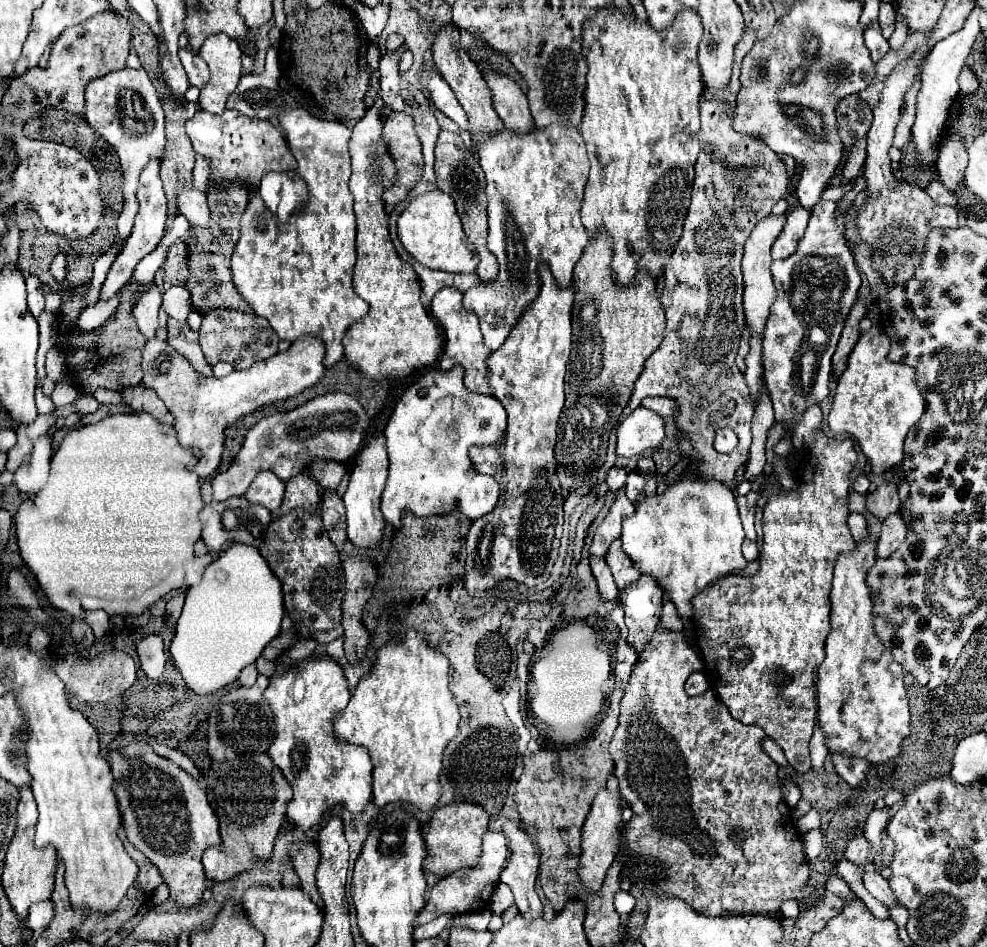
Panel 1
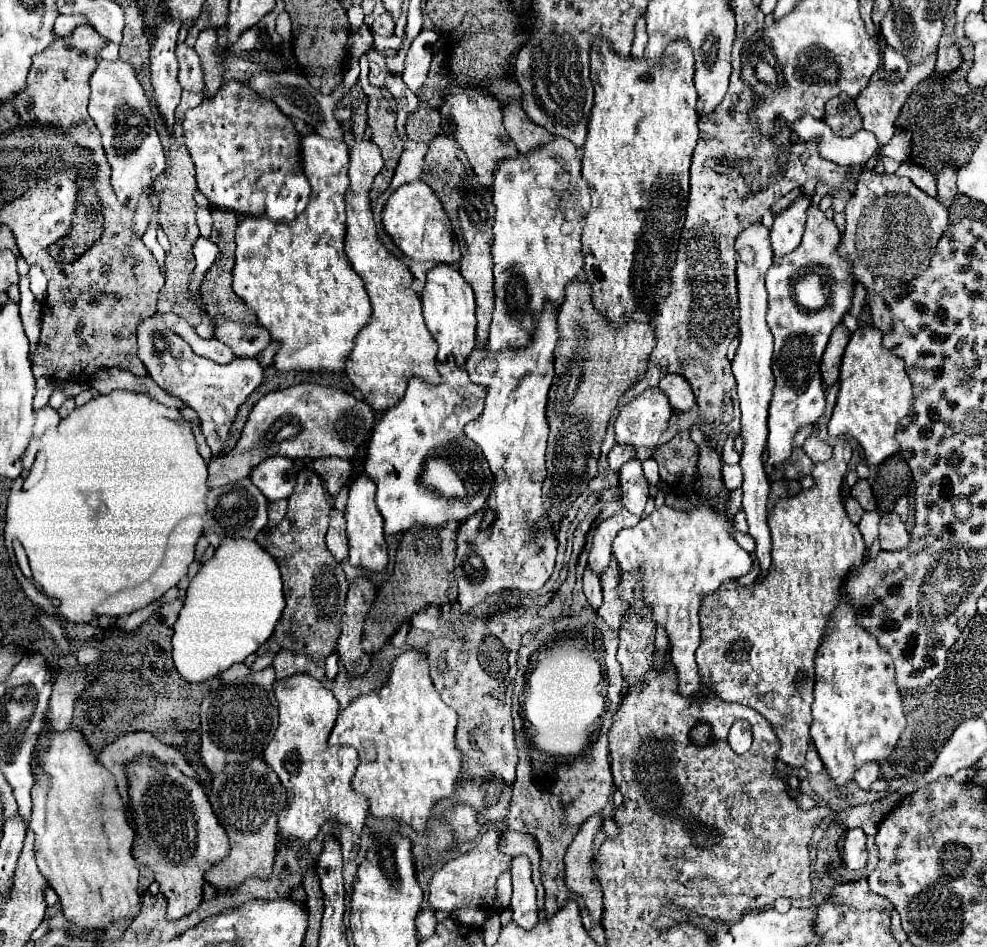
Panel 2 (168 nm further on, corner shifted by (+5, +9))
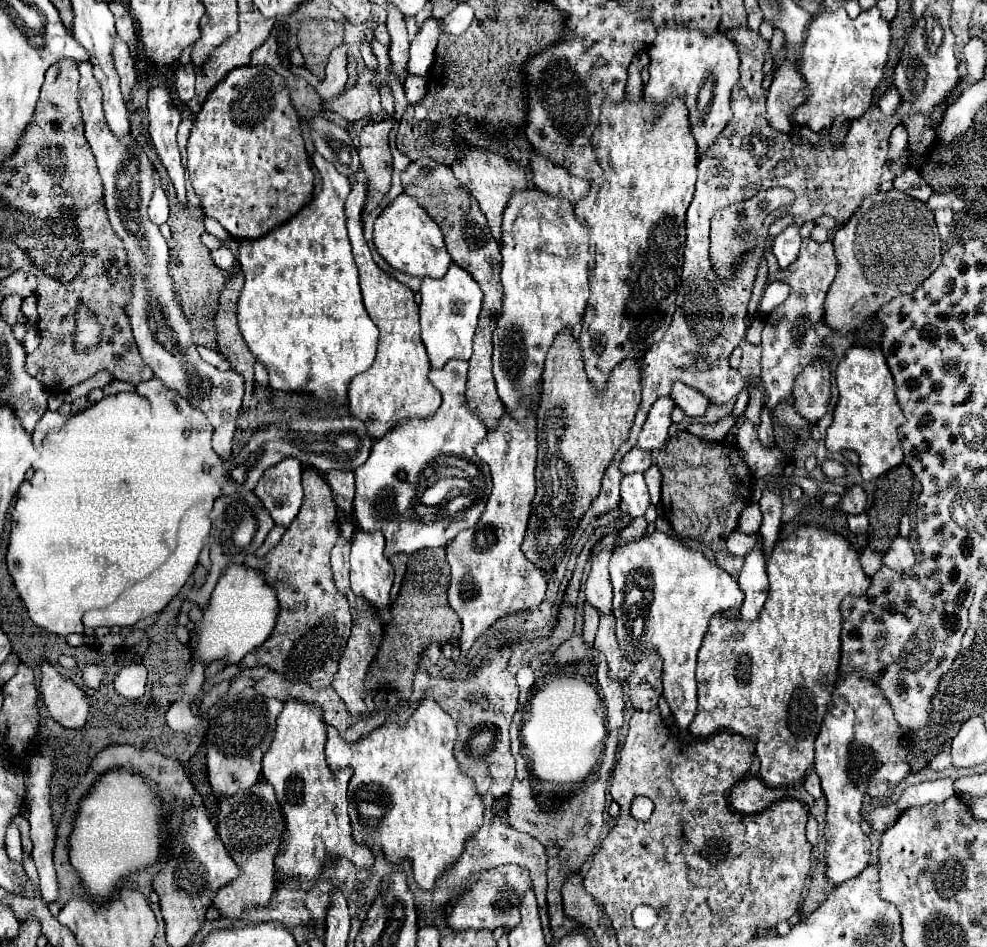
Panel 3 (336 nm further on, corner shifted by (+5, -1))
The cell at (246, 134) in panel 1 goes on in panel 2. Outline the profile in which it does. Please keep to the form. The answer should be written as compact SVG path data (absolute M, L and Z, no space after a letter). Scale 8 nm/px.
M241 81L223 83L217 95L203 99L199 107L189 109L183 119L183 129L185 147L195 163L199 191L217 209L261 217L265 215L265 187L271 183L281 185L287 175L301 171L301 135L297 133L295 123L279 107L257 97L257 93Z

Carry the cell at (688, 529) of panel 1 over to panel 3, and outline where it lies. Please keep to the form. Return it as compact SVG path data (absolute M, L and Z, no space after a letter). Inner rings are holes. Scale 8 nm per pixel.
M661 531L617 545L609 561L609 573L619 647L631 663L635 663L635 651L641 651L643 645L657 649L663 657L663 695L673 711L677 727L687 737L687 727L697 711L695 663L701 641L709 619L717 611L741 607L743 593L739 583L701 551L689 549L681 539ZM645 627L649 627L647 641Z

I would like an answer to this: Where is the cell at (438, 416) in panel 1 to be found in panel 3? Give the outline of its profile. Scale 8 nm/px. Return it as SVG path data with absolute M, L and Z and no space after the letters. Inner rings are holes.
M451 359L443 369L431 369L429 373L431 383L441 391L443 403L441 407L429 415L429 417L415 417L405 419L393 431L387 431L371 449L369 459L355 469L357 477L357 495L355 495L355 519L357 525L365 531L381 529L385 533L385 557L391 557L395 553L413 553L423 547L441 547L455 539L455 535L463 529L473 527L483 509L485 501L491 493L491 475L487 465L481 463L481 459L475 455L475 445L483 441L487 429L485 423L481 423L479 415L471 411L465 389L467 389L467 361ZM461 457L469 463L475 463L479 473L473 477L473 493L477 489L477 501L473 507L469 507L463 515L463 519L443 519L443 517L421 517L417 515L417 479L423 477L423 471L429 465L439 463L439 459L451 459Z

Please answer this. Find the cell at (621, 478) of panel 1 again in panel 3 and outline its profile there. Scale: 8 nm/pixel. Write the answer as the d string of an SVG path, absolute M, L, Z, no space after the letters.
M631 449L619 463L619 469L623 475L629 475L629 473L643 473L651 467L651 453L649 451L643 451L643 449Z

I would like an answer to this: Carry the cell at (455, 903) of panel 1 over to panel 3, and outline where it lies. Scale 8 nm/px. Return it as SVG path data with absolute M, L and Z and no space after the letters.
M501 865L495 869L485 869L479 873L477 883L465 891L455 905L447 911L447 923L455 931L463 929L497 929L497 927L515 927L519 923L519 903L523 893L531 887L529 871L517 865Z

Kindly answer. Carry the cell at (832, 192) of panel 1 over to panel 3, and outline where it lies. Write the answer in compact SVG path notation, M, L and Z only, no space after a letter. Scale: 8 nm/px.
M793 223L793 225L785 227L785 229L775 237L773 253L775 253L781 269L787 269L787 267L797 259L797 253L799 253L799 247L801 247L799 229L801 229L801 225Z

